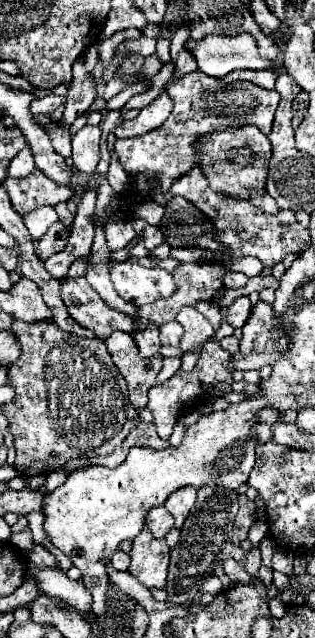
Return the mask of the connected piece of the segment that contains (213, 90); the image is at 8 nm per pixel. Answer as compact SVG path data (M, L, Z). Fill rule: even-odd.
M195 70L182 78L171 78L167 82L167 94L173 98L175 106L171 116L163 122L161 128L145 132L133 138L117 138L115 140L115 154L121 160L123 170L133 176L143 172L149 182L157 174L161 178L163 192L169 190L171 182L183 174L187 174L193 166L197 166L197 156L193 150L193 140L207 132L213 132L221 126L245 126L253 124L263 134L271 134L273 114L279 104L277 90L263 90L251 82L231 82L223 84L217 78Z

